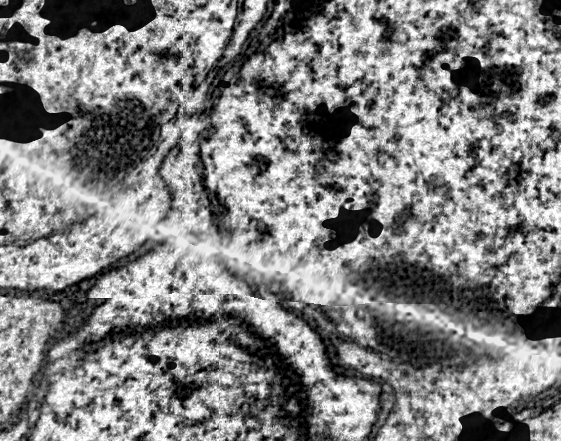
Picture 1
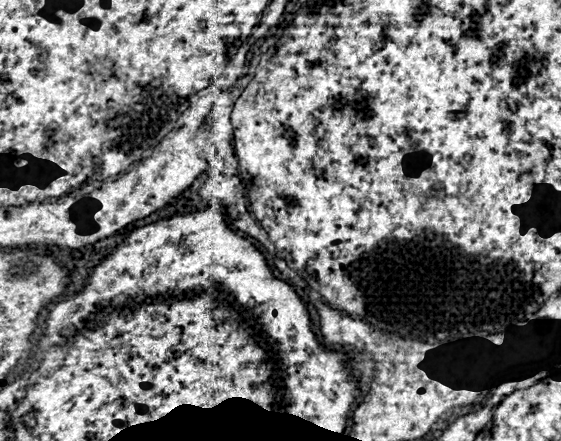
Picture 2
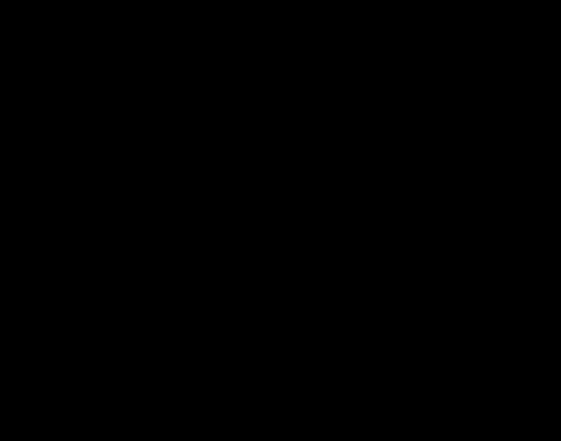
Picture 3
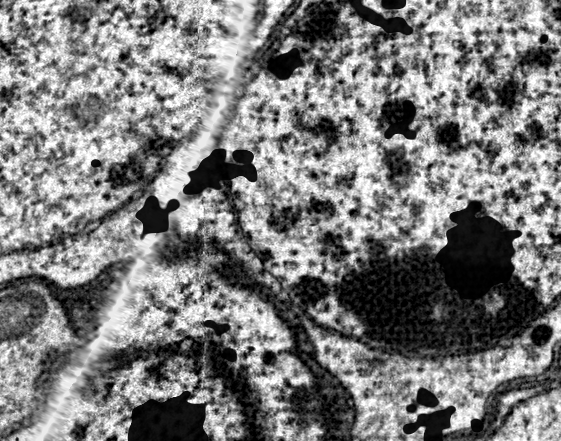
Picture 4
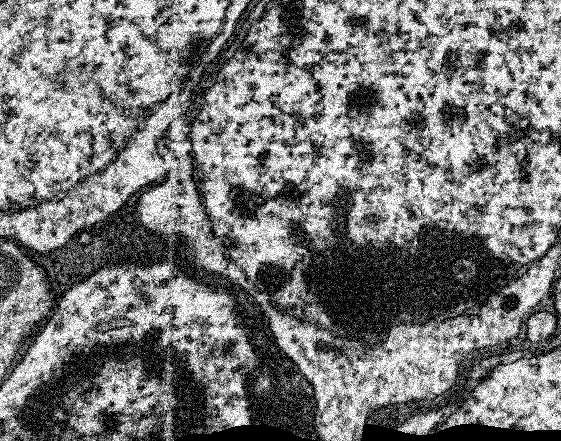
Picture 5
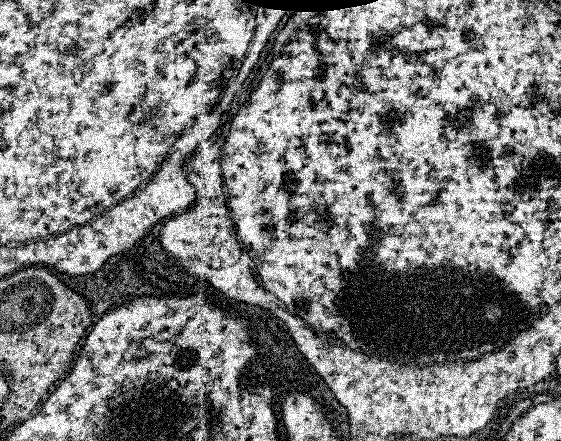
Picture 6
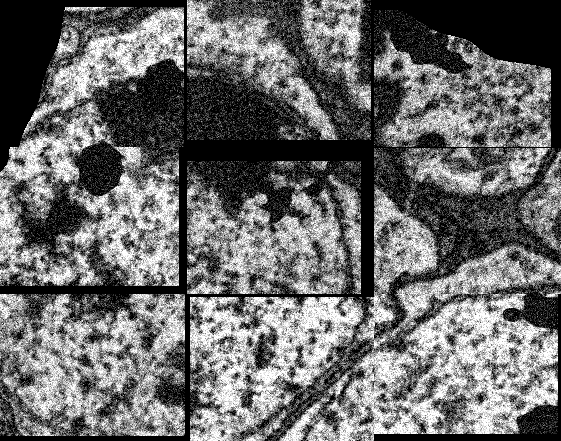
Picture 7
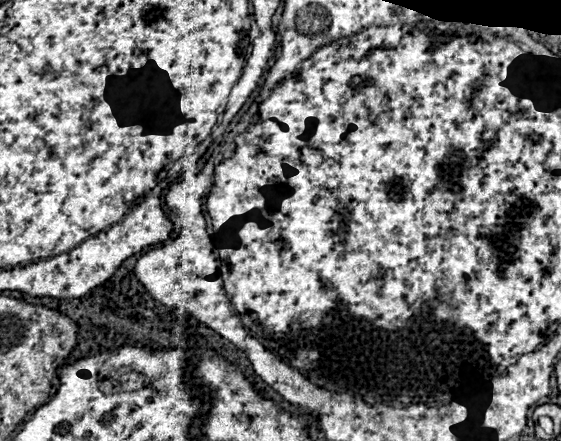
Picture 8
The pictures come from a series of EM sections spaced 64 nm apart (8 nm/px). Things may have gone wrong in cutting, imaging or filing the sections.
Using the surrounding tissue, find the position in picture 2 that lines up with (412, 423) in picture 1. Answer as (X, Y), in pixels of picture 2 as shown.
(400, 393)

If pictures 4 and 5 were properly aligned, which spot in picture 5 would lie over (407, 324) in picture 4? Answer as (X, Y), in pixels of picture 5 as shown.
(372, 313)

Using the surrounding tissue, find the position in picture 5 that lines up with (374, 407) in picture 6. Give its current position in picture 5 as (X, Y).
(340, 386)

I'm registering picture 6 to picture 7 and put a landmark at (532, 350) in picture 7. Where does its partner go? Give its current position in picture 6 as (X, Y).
(41, 164)

